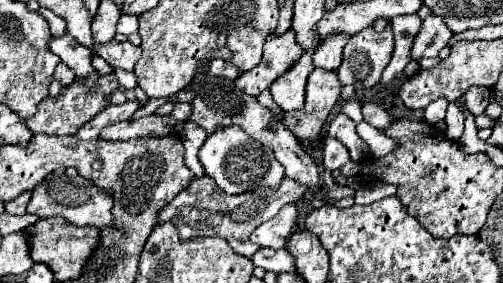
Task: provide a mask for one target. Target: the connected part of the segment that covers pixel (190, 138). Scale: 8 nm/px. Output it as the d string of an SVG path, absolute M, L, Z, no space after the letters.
M191 120L185 122L185 128L181 132L181 142L185 146L185 164L193 172L193 180L205 176L205 170L197 158L197 152L201 148L201 144L205 142L205 138L207 138L207 132L201 132L197 128L197 124L191 124Z

